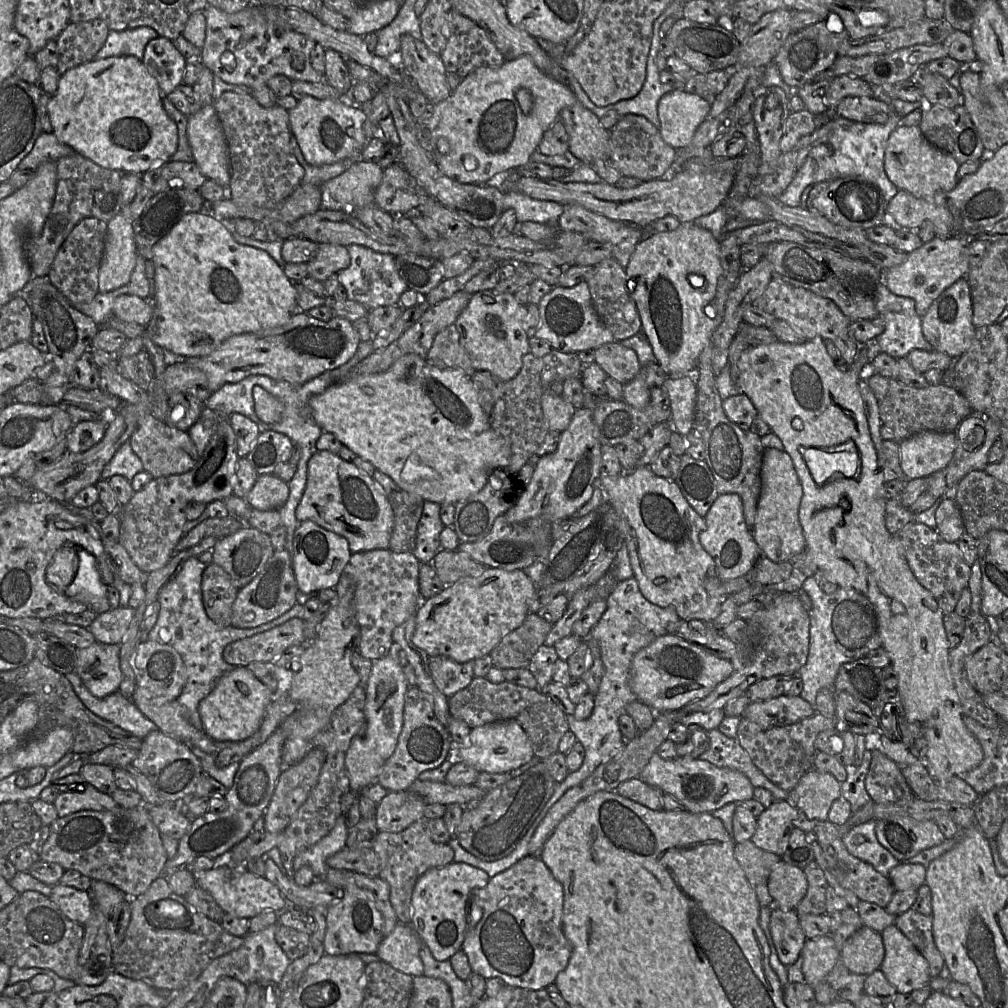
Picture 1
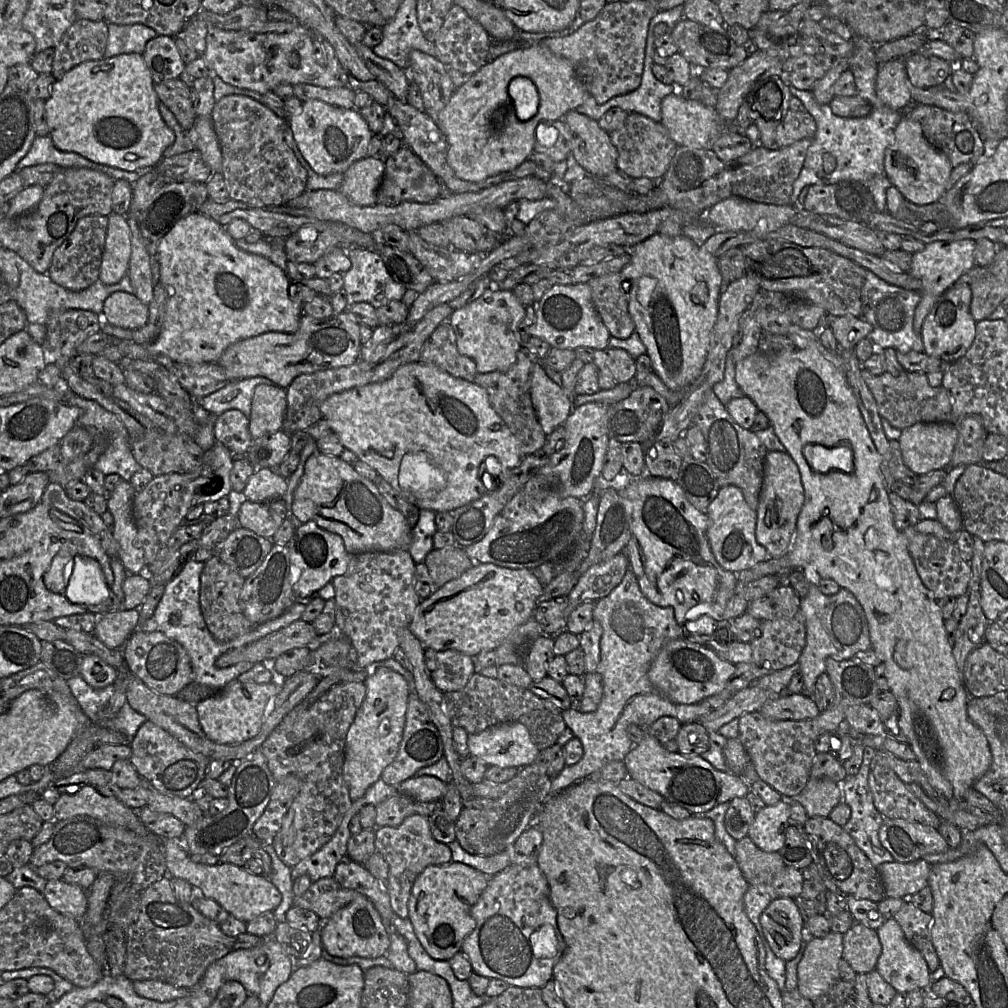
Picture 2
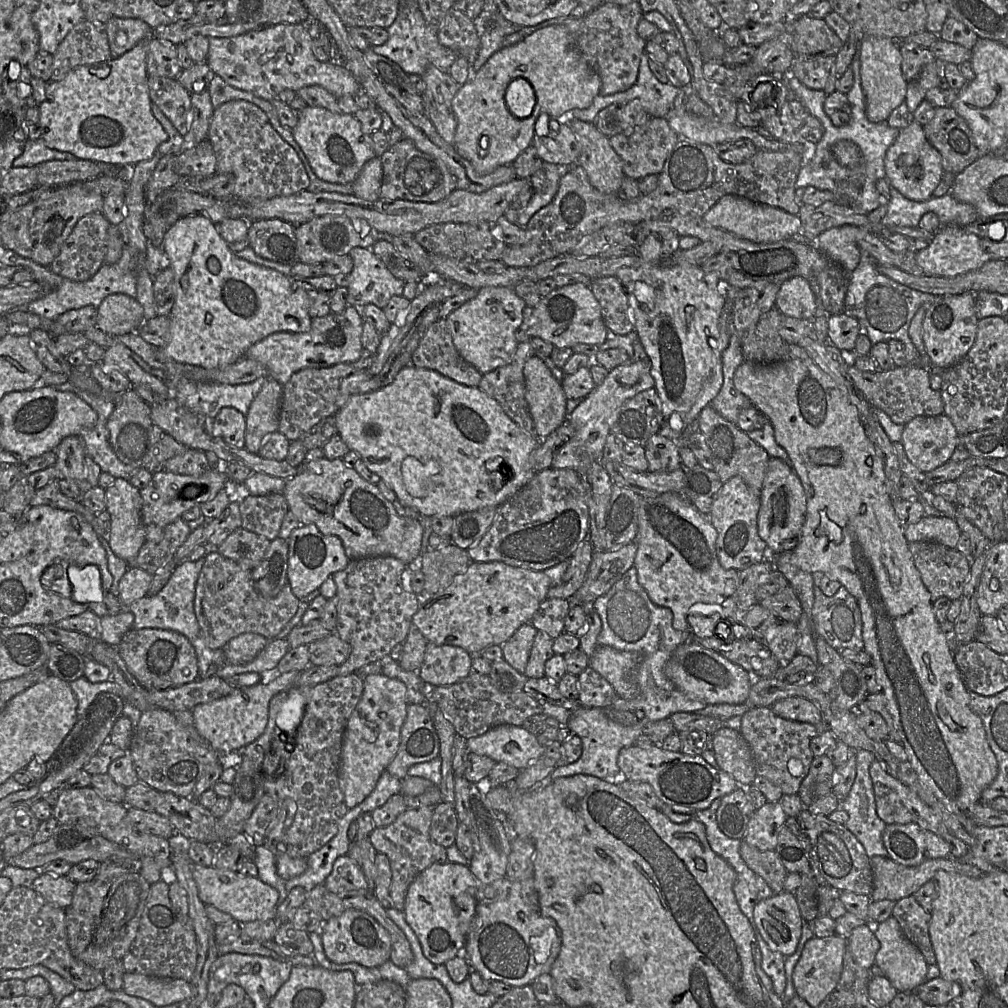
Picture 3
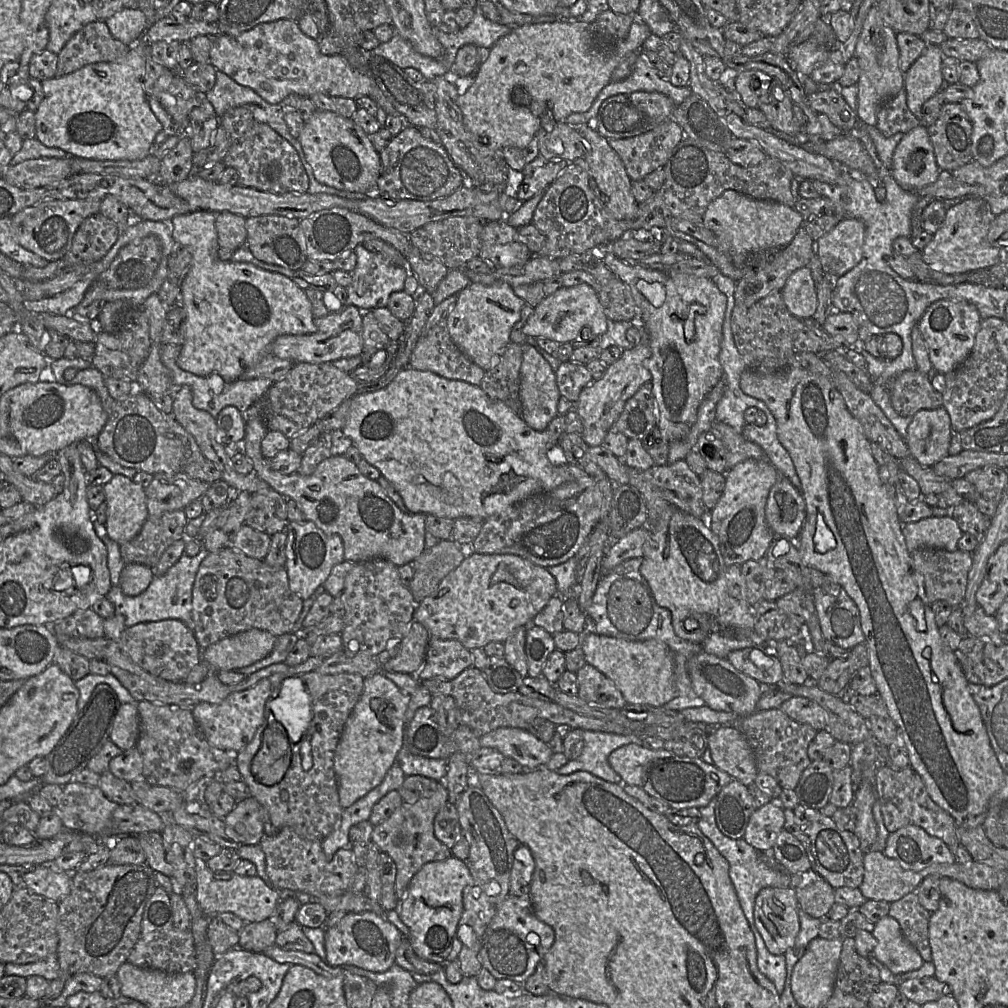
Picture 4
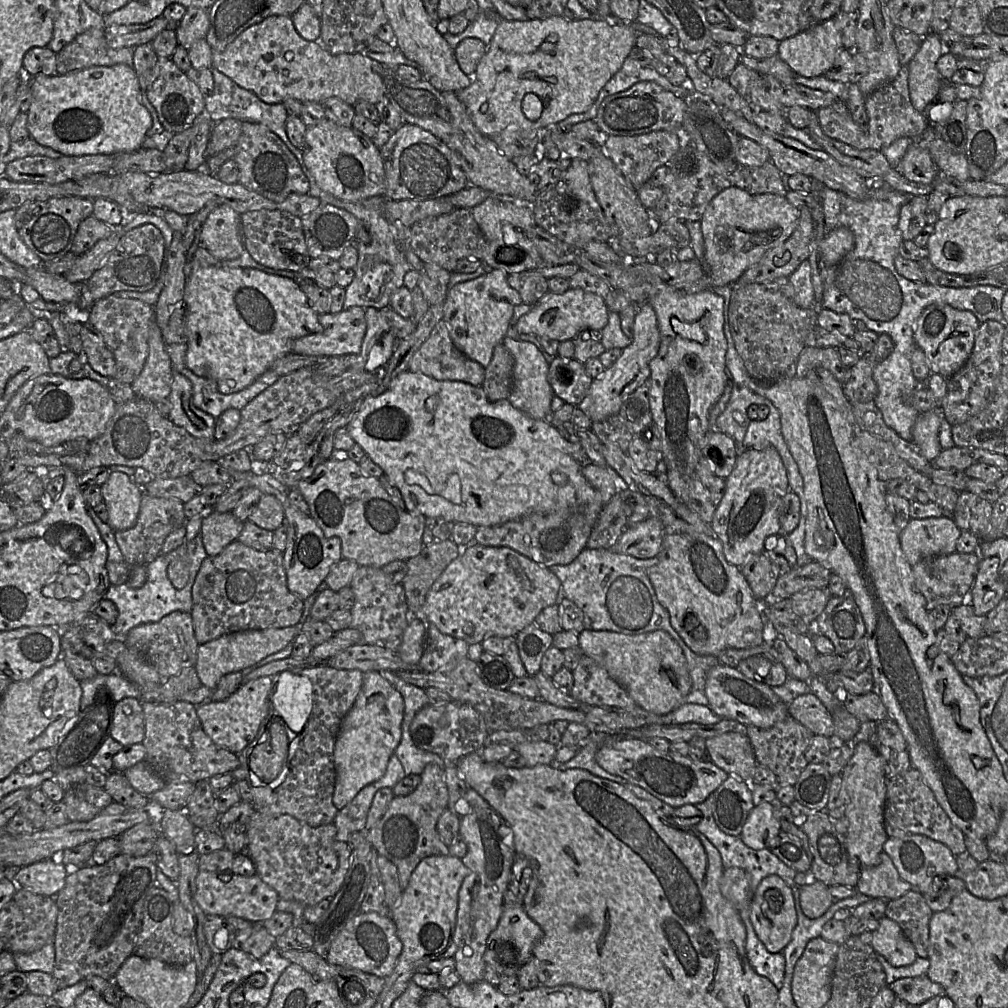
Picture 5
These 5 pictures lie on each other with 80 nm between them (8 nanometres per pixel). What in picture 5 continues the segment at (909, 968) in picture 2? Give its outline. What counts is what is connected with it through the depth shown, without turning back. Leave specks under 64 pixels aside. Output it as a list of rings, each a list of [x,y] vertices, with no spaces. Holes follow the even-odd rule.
[[[885,916],[879,920],[878,928],[872,932],[871,946],[894,967],[910,965],[918,957],[913,944],[900,926]]]

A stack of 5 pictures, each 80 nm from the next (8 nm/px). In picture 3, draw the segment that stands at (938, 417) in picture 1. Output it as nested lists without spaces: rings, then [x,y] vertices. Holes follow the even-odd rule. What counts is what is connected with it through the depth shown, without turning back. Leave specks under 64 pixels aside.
[[[849,365],[847,372],[871,406],[885,412],[895,424],[906,425],[918,416],[944,414],[941,392],[930,387],[929,371],[925,366],[914,365],[895,367],[888,371],[862,372]]]

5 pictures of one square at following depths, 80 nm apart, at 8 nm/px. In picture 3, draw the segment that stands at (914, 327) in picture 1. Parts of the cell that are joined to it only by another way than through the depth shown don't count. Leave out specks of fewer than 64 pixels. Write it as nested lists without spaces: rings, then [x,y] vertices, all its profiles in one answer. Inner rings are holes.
[[[861,251],[857,267],[849,273],[849,283],[844,301],[844,313],[856,318],[871,344],[898,340],[904,347],[908,363],[919,361],[919,354],[912,343],[908,329],[917,310],[947,296],[937,296],[908,288],[878,270],[878,262],[868,252]]]

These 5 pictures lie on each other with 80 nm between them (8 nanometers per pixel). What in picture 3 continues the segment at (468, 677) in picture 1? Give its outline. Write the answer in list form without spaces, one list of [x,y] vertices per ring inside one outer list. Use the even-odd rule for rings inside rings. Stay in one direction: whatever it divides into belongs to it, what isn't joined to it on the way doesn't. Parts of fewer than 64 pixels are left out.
[[[428,642],[424,661],[417,673],[429,687],[450,686],[471,673],[472,657],[461,647]]]

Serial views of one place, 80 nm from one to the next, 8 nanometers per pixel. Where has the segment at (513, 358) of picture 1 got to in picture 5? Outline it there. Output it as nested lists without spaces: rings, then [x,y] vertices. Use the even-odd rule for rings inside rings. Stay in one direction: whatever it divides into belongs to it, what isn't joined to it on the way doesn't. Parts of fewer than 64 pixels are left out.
[[[486,269],[479,277],[449,288],[444,301],[443,320],[454,345],[469,359],[486,368],[493,351],[506,337],[514,308],[523,301],[507,281],[507,274],[499,269]]]

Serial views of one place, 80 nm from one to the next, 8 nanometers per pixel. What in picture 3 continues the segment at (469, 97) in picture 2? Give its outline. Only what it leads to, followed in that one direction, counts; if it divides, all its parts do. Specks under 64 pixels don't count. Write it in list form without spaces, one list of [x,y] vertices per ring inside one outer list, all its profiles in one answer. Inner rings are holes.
[[[555,24],[538,29],[520,42],[495,52],[467,82],[460,85],[451,103],[457,122],[454,148],[479,175],[489,174],[500,166],[511,165],[532,144],[535,124],[541,114],[547,114],[554,121],[562,122],[571,111],[590,107],[594,98],[600,94],[600,89],[599,75],[588,65],[576,46],[575,35],[566,26]],[[519,77],[530,82],[536,97],[531,116],[524,119],[513,116],[505,100],[508,85]]]

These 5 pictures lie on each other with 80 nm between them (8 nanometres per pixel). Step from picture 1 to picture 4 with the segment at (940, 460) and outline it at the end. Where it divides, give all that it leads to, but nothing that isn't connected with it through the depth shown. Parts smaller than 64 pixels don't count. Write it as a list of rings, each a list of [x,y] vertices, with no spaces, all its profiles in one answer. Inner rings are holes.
[[[941,406],[913,415],[905,441],[911,457],[922,466],[933,467],[948,455],[951,437],[950,416]]]

